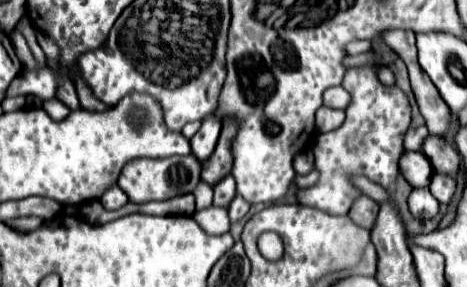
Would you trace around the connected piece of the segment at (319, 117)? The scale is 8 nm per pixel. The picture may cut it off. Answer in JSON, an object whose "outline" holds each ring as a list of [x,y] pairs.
{"outline":[[[320,107],[320,111],[316,113],[316,131],[336,129],[338,125],[342,125],[342,121],[344,121],[344,111]]]}

